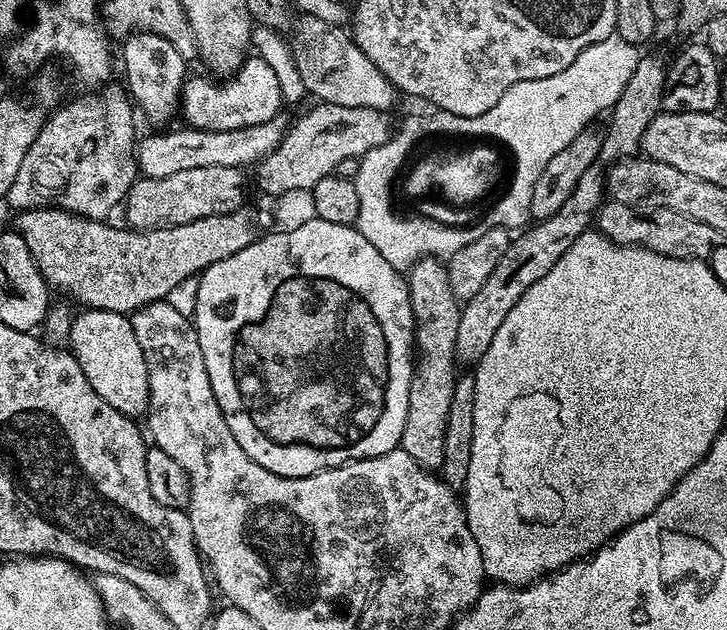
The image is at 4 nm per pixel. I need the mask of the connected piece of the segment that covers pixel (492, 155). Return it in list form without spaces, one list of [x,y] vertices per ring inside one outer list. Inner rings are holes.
[[[489,145],[464,152],[432,152],[422,157],[403,177],[405,194],[412,198],[436,196],[454,206],[482,199],[502,178],[502,156],[495,145]]]

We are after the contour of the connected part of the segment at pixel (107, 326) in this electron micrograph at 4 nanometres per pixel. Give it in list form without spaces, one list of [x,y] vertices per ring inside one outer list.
[[[84,308],[80,313],[77,311],[66,343],[78,366],[82,366],[86,382],[90,382],[90,386],[94,386],[100,397],[114,406],[114,410],[133,418],[143,417],[147,413],[146,358],[142,354],[142,346],[138,346],[138,338],[134,338],[132,321],[125,313],[97,308]]]

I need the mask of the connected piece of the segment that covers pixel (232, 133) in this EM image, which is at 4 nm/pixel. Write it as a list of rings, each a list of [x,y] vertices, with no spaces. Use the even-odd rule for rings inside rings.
[[[281,114],[270,118],[270,122],[258,122],[258,126],[244,126],[242,130],[202,130],[181,126],[173,132],[162,130],[158,136],[148,136],[139,141],[134,149],[136,167],[141,177],[149,180],[170,178],[182,170],[195,170],[198,166],[230,166],[247,169],[270,155],[282,142],[288,131],[289,117]]]

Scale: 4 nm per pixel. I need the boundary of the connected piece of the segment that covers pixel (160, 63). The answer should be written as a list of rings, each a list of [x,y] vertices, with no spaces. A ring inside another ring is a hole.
[[[134,32],[123,41],[124,44],[124,76],[128,79],[126,91],[139,115],[152,124],[164,126],[172,115],[177,115],[182,104],[182,93],[186,79],[186,62],[166,38],[149,32]]]

